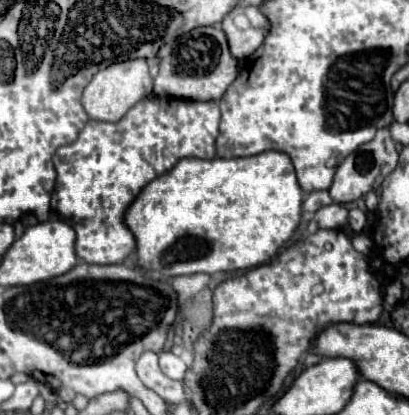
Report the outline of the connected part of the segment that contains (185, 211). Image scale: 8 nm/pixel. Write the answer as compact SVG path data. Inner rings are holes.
M262 152L256 156L248 158L212 158L212 160L200 160L200 158L182 158L170 172L154 178L150 184L144 186L144 190L134 198L134 202L128 206L124 212L124 224L130 228L130 232L136 238L136 256L138 256L138 266L148 272L160 272L164 278L174 278L174 276L186 276L186 274L216 274L216 272L234 272L234 270L248 270L254 266L260 266L268 262L278 248L292 236L300 222L300 206L302 206L302 190L296 182L296 174L292 168L292 162L286 154L282 152Z

